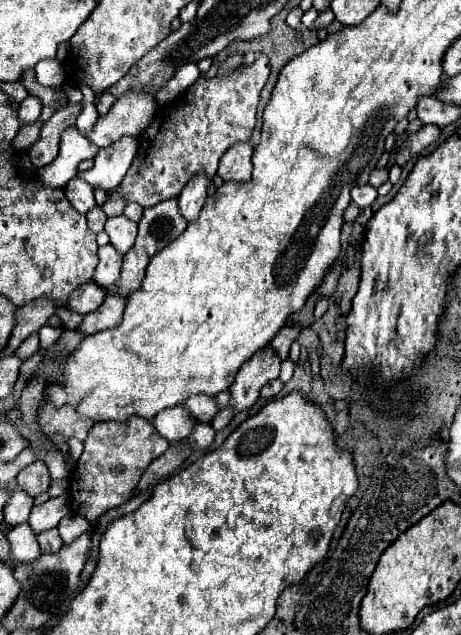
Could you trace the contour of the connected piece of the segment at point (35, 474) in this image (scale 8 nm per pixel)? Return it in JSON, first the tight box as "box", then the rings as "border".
{"box":[18,460,52,496],"border":[[[40,460],[28,464],[20,474],[18,474],[18,486],[30,494],[30,496],[38,496],[42,492],[48,490],[52,478],[50,478],[50,472],[48,472],[48,466]]]}

